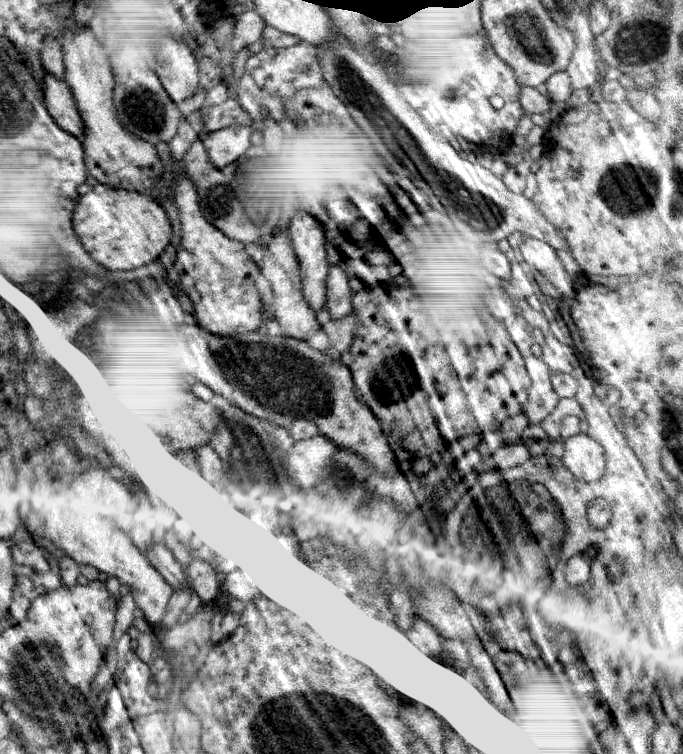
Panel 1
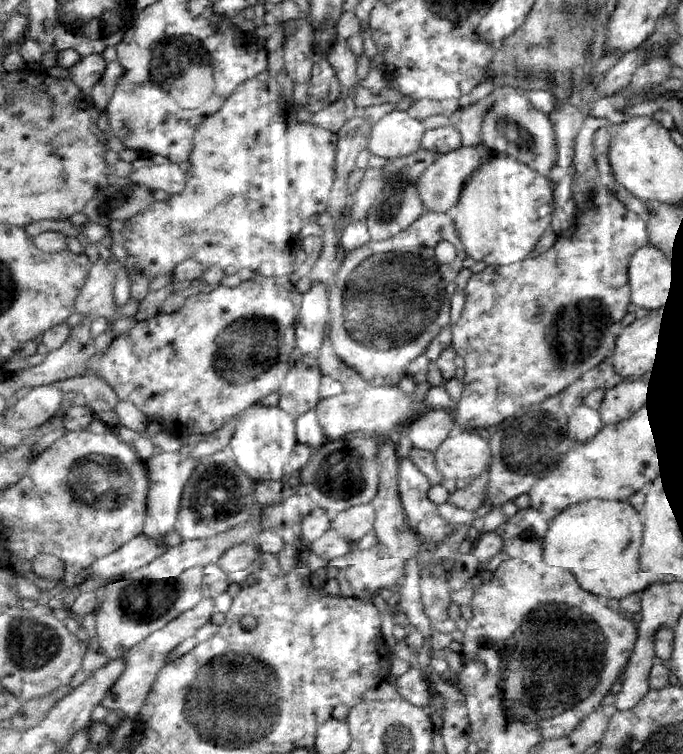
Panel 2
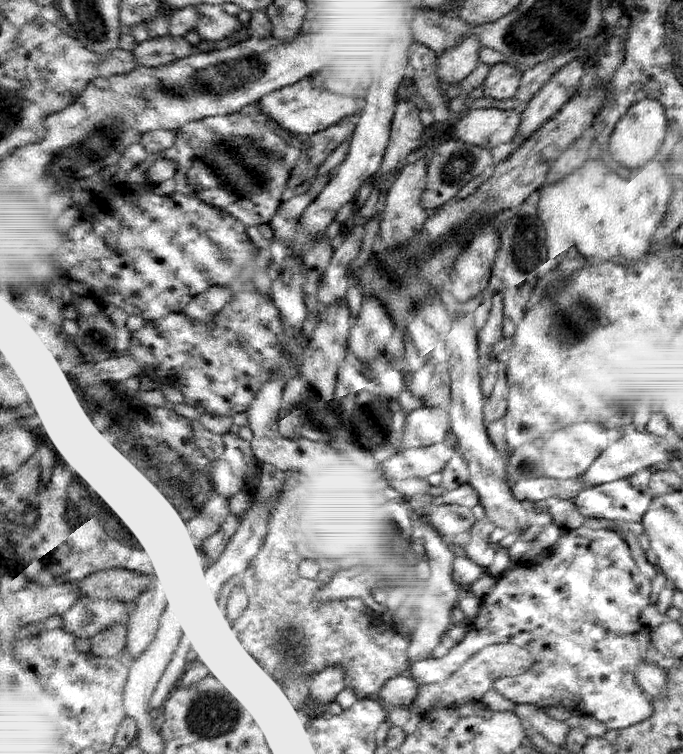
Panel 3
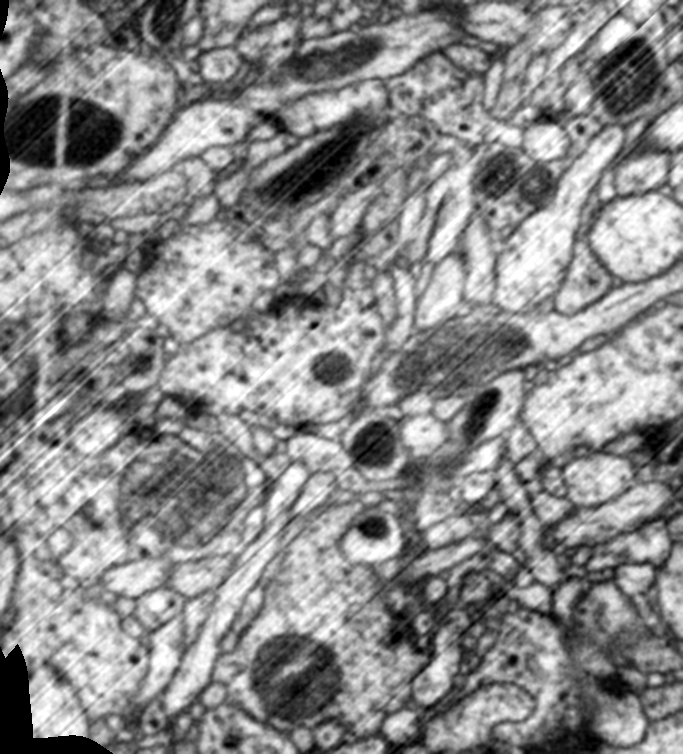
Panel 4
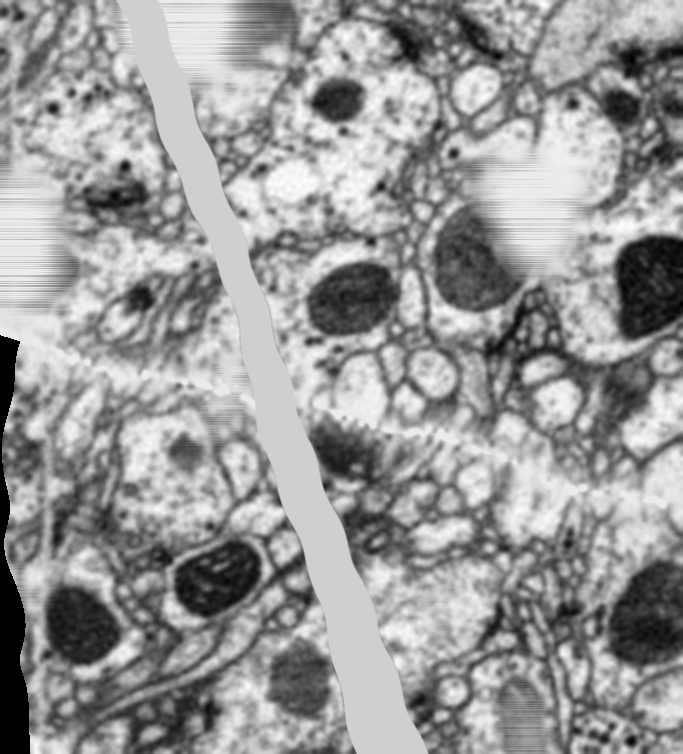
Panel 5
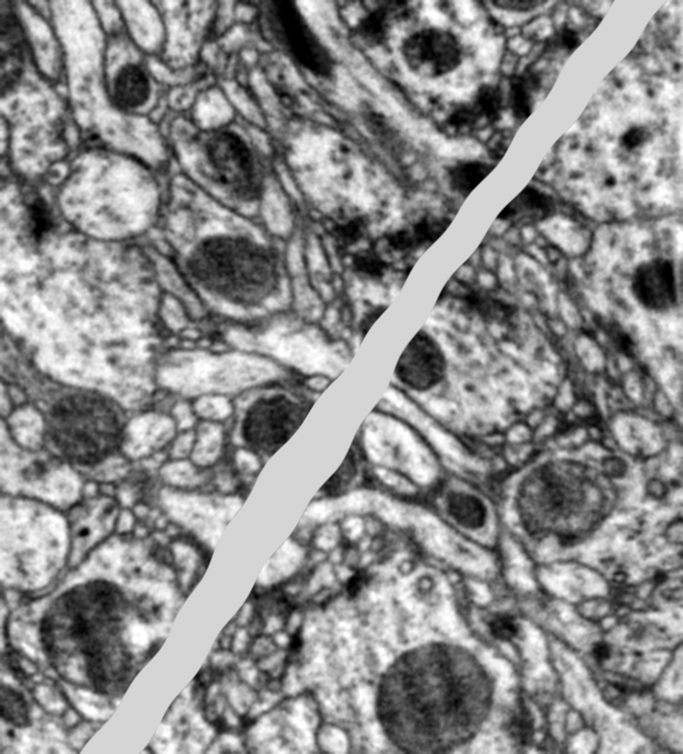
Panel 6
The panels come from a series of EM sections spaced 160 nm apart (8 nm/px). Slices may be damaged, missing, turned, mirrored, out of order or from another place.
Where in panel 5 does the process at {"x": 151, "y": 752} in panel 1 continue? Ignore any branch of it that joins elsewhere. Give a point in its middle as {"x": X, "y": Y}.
{"x": 297, "y": 688}

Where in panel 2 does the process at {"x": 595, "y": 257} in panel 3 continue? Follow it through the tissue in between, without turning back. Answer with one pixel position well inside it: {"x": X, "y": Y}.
{"x": 506, "y": 207}

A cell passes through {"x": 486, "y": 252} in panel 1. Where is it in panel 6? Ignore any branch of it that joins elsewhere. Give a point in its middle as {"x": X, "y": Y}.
{"x": 531, "y": 276}

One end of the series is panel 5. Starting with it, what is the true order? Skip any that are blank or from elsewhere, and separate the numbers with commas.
5, 2, 6, 1, 4, 3

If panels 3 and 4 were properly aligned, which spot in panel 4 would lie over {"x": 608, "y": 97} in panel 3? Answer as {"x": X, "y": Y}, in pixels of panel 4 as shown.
{"x": 667, "y": 140}

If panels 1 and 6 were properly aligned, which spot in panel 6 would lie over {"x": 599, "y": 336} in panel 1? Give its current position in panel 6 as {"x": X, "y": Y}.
{"x": 621, "y": 293}

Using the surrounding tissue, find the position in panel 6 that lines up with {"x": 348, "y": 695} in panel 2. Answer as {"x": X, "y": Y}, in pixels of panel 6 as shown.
{"x": 324, "y": 699}

